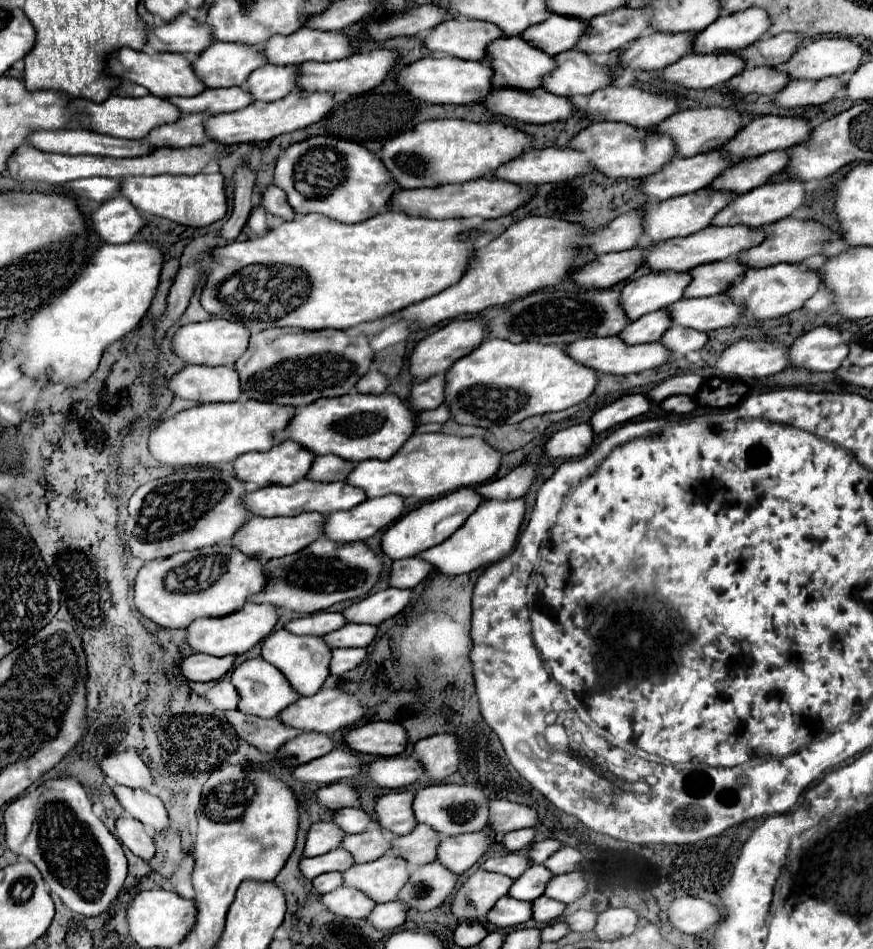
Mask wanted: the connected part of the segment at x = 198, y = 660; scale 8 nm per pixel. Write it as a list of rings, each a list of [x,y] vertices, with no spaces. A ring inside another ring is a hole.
[[[204,653],[188,655],[180,663],[180,671],[188,681],[216,681],[232,669],[234,657],[212,657]]]

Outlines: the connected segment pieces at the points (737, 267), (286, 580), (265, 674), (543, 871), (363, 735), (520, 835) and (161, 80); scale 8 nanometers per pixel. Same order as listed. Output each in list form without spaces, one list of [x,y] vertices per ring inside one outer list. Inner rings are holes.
[[[724,259],[698,265],[688,271],[692,281],[684,289],[684,297],[710,297],[724,293],[744,271],[746,267],[738,259]]]
[[[322,537],[294,555],[270,559],[262,565],[262,571],[266,573],[266,585],[260,593],[248,597],[248,601],[270,603],[276,609],[288,609],[296,613],[316,613],[340,601],[364,599],[366,593],[376,585],[382,565],[376,553],[362,541],[340,545]]]
[[[260,657],[244,661],[238,667],[234,667],[230,671],[230,681],[238,689],[238,697],[240,697],[238,709],[242,713],[250,713],[250,715],[258,715],[258,717],[278,717],[278,713],[282,709],[286,709],[296,699],[300,699],[300,695],[290,687],[286,677],[274,665],[270,665],[268,661],[264,661]]]
[[[532,865],[522,877],[518,877],[510,891],[508,897],[514,897],[518,901],[534,901],[536,897],[544,895],[546,883],[552,879],[552,873],[544,865]]]
[[[374,721],[350,729],[344,735],[344,743],[358,753],[370,753],[380,757],[394,757],[406,749],[406,729],[398,723]]]
[[[520,829],[520,831],[510,831],[504,835],[504,849],[508,851],[520,851],[524,847],[528,847],[534,839],[534,829]]]
[[[122,47],[108,57],[106,71],[110,75],[124,79],[124,81],[138,83],[138,85],[146,87],[152,95],[158,95],[162,99],[176,97],[176,95],[194,97],[206,89],[202,85],[202,81],[198,81],[198,77],[194,75],[190,61],[180,53],[152,53],[152,55],[148,55],[146,51],[134,51],[130,47]]]

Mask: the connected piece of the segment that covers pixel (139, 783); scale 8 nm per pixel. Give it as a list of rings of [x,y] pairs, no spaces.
[[[120,751],[120,753],[106,753],[100,759],[100,769],[108,777],[108,781],[116,785],[126,785],[126,787],[140,787],[150,791],[154,787],[150,769],[144,765],[144,761],[138,757],[136,751]]]

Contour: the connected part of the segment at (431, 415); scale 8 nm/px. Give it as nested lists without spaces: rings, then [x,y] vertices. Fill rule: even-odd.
[[[444,403],[434,411],[426,411],[426,413],[416,415],[416,423],[446,423],[448,419],[450,419],[450,413]]]

